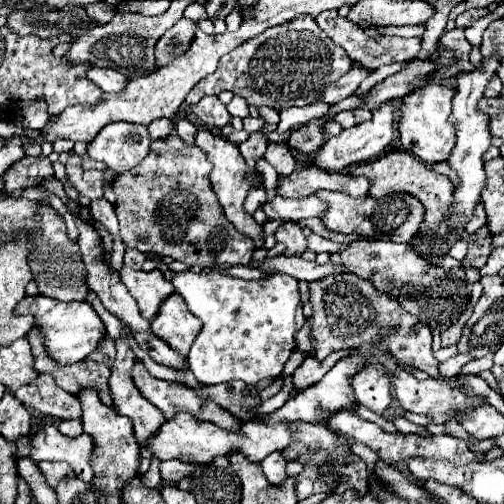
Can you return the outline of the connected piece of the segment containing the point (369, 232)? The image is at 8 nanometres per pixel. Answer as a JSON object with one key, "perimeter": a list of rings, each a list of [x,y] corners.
{"perimeter":[[[316,191],[314,195],[326,201],[328,205],[326,213],[320,217],[322,223],[330,231],[338,231],[338,233],[358,233],[384,241],[408,243],[418,233],[418,227],[424,219],[424,205],[410,193],[392,193],[380,199],[368,195],[352,197],[348,193],[338,193],[338,191]]]}

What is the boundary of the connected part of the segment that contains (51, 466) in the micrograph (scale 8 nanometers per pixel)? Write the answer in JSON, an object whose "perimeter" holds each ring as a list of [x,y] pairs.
{"perimeter":[[[42,461],[42,463],[38,463],[38,467],[44,473],[44,477],[46,477],[46,481],[48,481],[50,487],[56,487],[62,477],[66,477],[66,475],[72,473],[72,469],[70,469],[68,463],[48,463],[48,461]]]}

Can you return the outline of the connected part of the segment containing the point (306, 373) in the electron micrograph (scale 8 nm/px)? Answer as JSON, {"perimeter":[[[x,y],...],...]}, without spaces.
{"perimeter":[[[336,351],[336,353],[328,355],[328,359],[324,359],[324,361],[318,361],[312,355],[306,357],[304,363],[300,365],[300,369],[296,369],[292,375],[294,389],[304,391],[308,385],[318,383],[328,373],[328,369],[332,369],[340,359],[344,359],[344,355],[348,355],[348,351]]]}

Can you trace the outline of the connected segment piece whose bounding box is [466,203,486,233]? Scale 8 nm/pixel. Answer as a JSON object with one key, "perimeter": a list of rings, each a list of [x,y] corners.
{"perimeter":[[[480,203],[480,205],[476,207],[476,211],[474,211],[474,217],[468,221],[466,231],[468,231],[468,233],[476,233],[480,227],[484,227],[484,223],[486,223],[486,213],[484,213],[484,205]]]}

